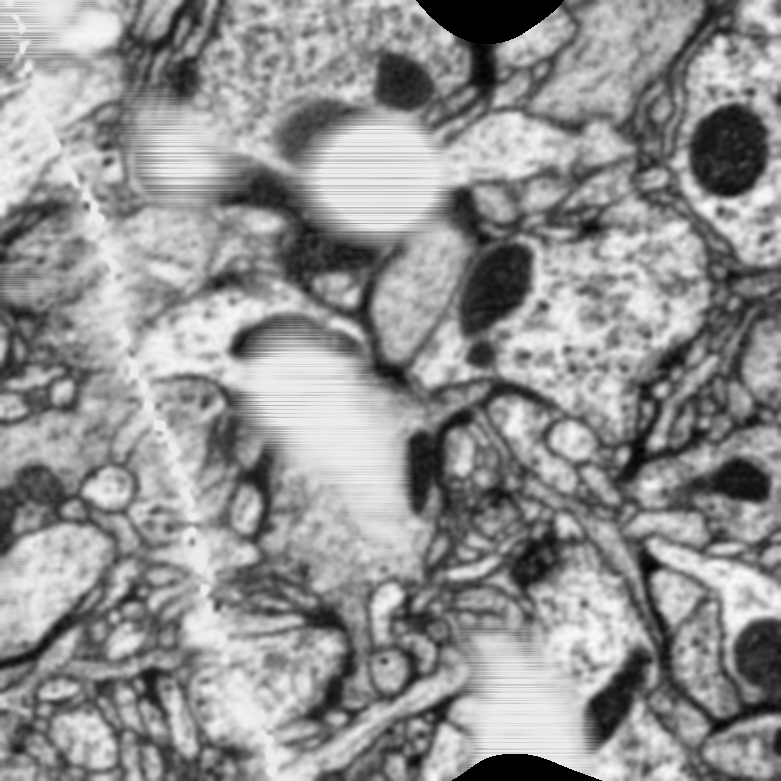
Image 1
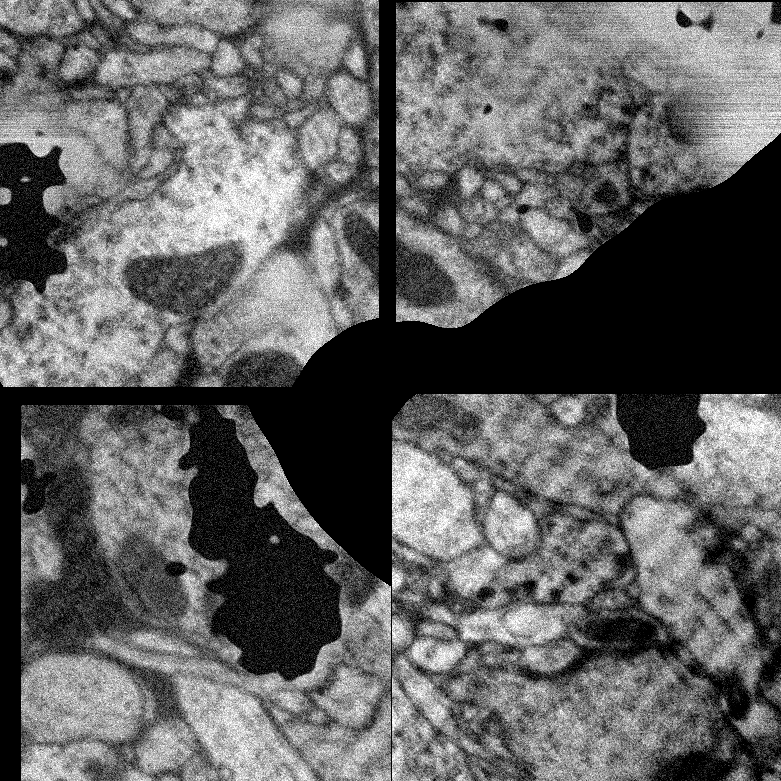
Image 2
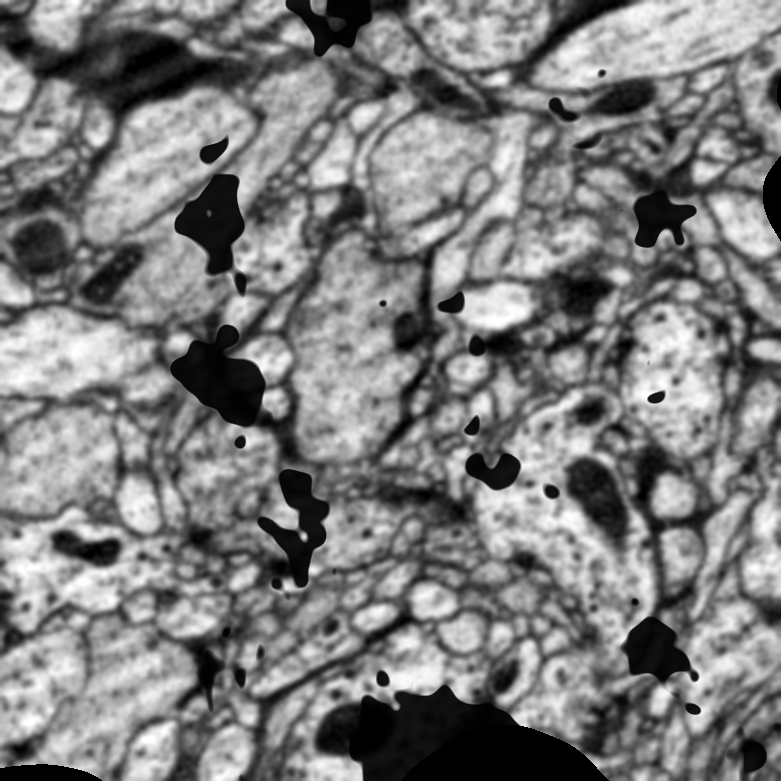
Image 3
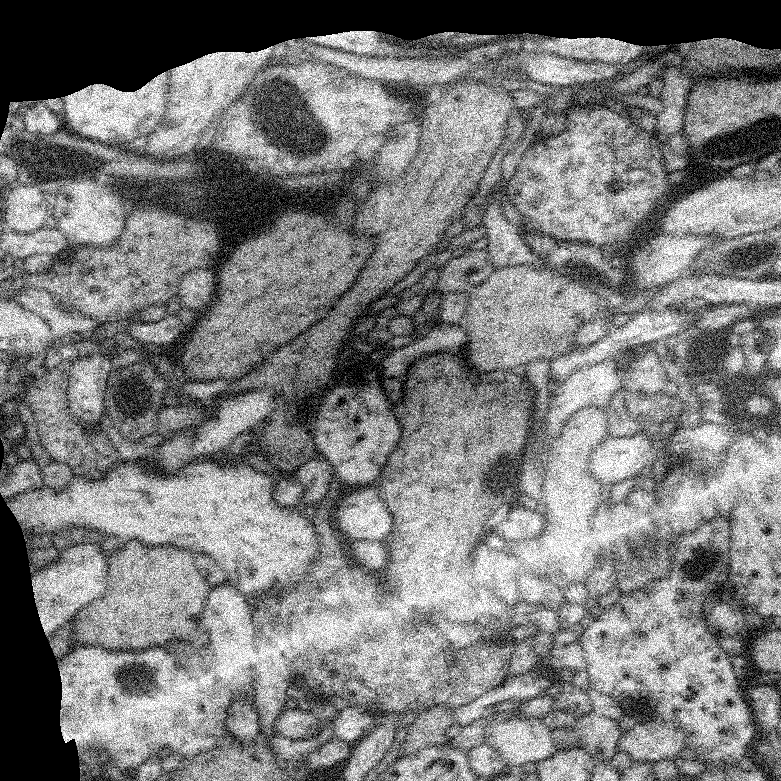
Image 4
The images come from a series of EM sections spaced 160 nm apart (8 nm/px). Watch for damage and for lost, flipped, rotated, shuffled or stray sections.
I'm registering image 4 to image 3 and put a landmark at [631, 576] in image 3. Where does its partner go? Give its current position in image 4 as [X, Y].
[730, 732]

